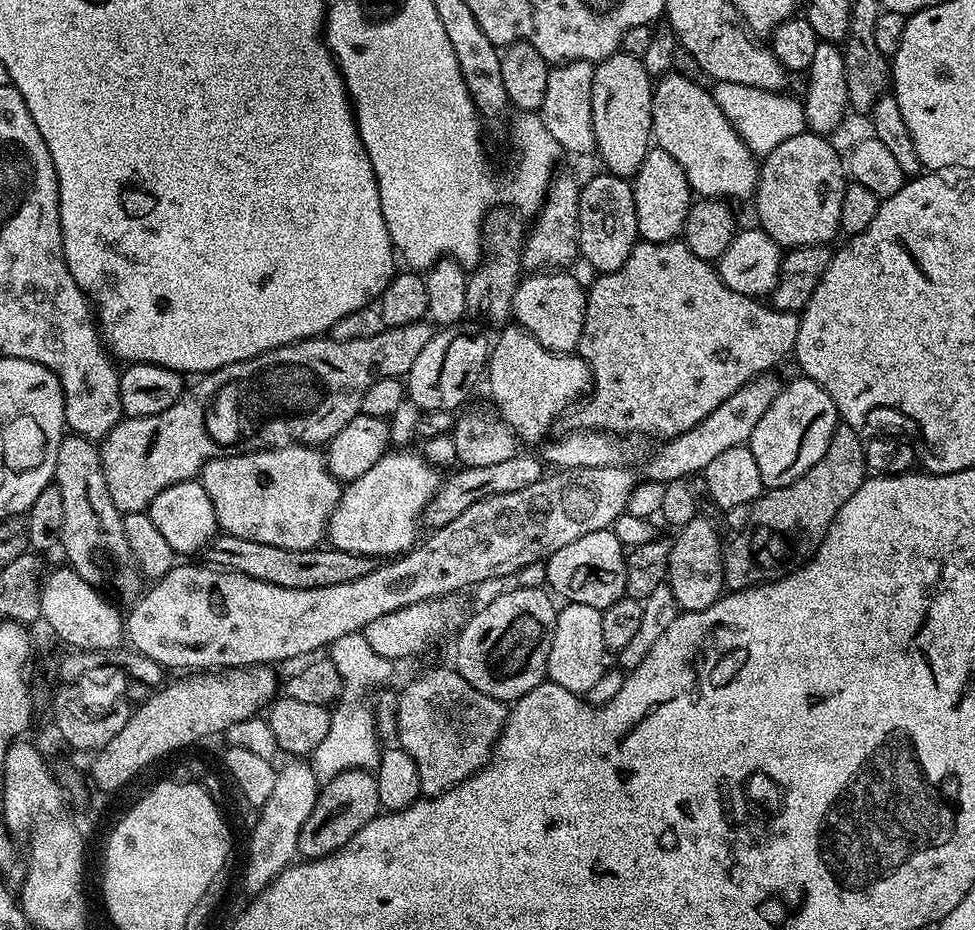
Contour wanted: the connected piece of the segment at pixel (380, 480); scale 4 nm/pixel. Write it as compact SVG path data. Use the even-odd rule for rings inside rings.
M389 450L362 478L341 491L338 506L328 520L326 540L331 547L350 554L395 558L417 543L416 520L418 524L425 506L440 488L442 476L419 451L408 451Z

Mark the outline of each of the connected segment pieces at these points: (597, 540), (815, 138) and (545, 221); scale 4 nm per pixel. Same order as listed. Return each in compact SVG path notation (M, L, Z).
M610 530L582 534L578 542L570 542L570 546L562 546L562 550L548 557L546 567L549 584L547 587L557 597L560 595L561 601L569 604L594 606L603 610L625 595L626 549Z
M806 130L782 146L774 146L770 154L763 157L760 164L760 177L756 179L756 216L760 231L765 232L781 249L801 248L815 244L833 243L832 239L840 232L840 215L842 214L842 194L846 187L846 164L836 153L827 135Z
M557 175L552 183L548 185L546 199L535 217L536 225L531 226L523 243L520 266L525 273L535 274L545 270L564 270L577 260L580 256L580 227L578 226L578 202L580 201L580 190L582 184L572 176Z

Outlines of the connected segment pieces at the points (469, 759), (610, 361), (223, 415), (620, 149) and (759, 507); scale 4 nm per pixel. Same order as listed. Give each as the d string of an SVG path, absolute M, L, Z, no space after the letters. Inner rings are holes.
M455 667L432 668L421 676L416 676L400 692L396 700L396 736L399 747L414 758L414 766L418 766L420 791L425 797L435 798L449 792L454 786L468 780L492 758L492 749L496 739L504 729L509 709L505 701L495 700L470 686L466 678L462 678Z
M683 239L667 240L661 244L655 244L649 240L637 242L632 248L630 258L618 270L597 275L591 288L587 289L588 305L586 306L586 318L582 326L582 338L578 354L588 363L588 369L592 371L592 383L590 385L590 397L592 401L584 408L580 420L585 429L599 430L606 433L625 434L624 432L649 432L659 438L671 438L681 436L686 430L696 427L712 413L722 401L730 398L742 385L750 380L755 380L761 374L773 371L779 360L784 360L793 355L796 339L798 338L799 315L795 312L783 312L777 308L761 302L755 296L738 294L730 290L722 282L719 271L709 261L698 258L688 249Z
M423 319L418 322L410 322L410 326L385 327L384 331L374 334L374 338L354 338L354 342L338 342L331 338L300 340L296 344L287 344L281 348L263 352L262 355L249 360L227 364L225 368L220 368L216 372L201 375L197 379L200 381L197 384L189 383L178 398L178 402L174 402L174 406L170 406L170 410L162 410L162 414L154 414L150 418L134 418L133 416L121 418L98 444L102 470L106 478L106 490L110 492L110 498L114 498L114 506L118 506L121 514L143 512L148 509L150 502L154 502L154 498L158 498L158 494L162 494L162 490L166 490L166 486L174 486L183 480L199 477L205 462L219 456L235 456L241 452L258 452L262 448L281 448L287 444L327 445L328 441L338 434L338 430L342 430L342 426L346 426L350 422L350 418L361 415L362 398L374 382L378 382L382 378L407 377L410 366L414 366L418 354L426 346L426 342L430 342L433 331L433 325L427 319Z
M617 50L613 56L608 56L606 59L599 61L595 65L596 82L592 93L592 125L594 126L594 134L596 135L596 146L594 149L595 155L600 155L600 160L605 164L607 171L614 176L622 176L625 178L635 177L636 171L642 166L642 162L646 158L652 139L652 90L654 87L653 77L648 75L644 68L643 59L639 56L631 56L629 52Z
M837 423L830 438L830 446L826 446L826 454L822 454L822 458L818 458L818 462L814 462L814 466L810 466L806 474L802 474L793 484L767 489L752 505L748 526L731 537L732 548L730 546L724 548L725 589L740 592L743 588L754 587L755 584L767 584L779 580L781 576L796 571L801 564L807 564L816 555L816 551L832 527L834 518L848 507L848 503L866 483L868 467L864 461L864 440L856 432L859 431L851 424Z

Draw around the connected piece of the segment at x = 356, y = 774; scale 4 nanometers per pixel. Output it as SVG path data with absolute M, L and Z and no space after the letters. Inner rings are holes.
M351 768L339 772L319 789L314 810L310 810L310 818L306 818L302 834L298 834L299 855L304 860L321 860L324 856L334 854L346 846L346 842L350 842L350 838L354 838L354 834L366 826L366 822L381 815L381 812L378 786L371 771Z

